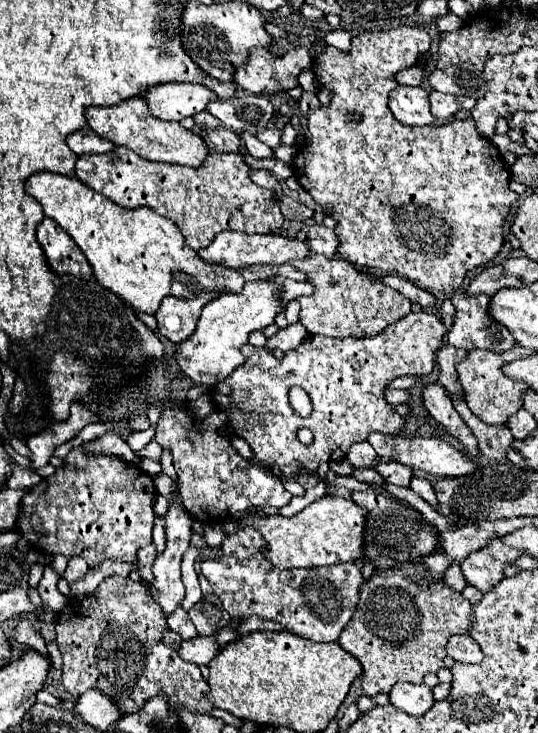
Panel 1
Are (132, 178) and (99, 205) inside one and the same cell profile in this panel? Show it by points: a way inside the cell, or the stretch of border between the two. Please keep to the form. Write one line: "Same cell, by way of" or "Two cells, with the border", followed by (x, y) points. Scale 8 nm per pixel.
Two cells, with the border (83, 183), (88, 185), (90, 189), (105, 195), (110, 201), (113, 201), (120, 207), (126, 207), (126, 209), (140, 208)

